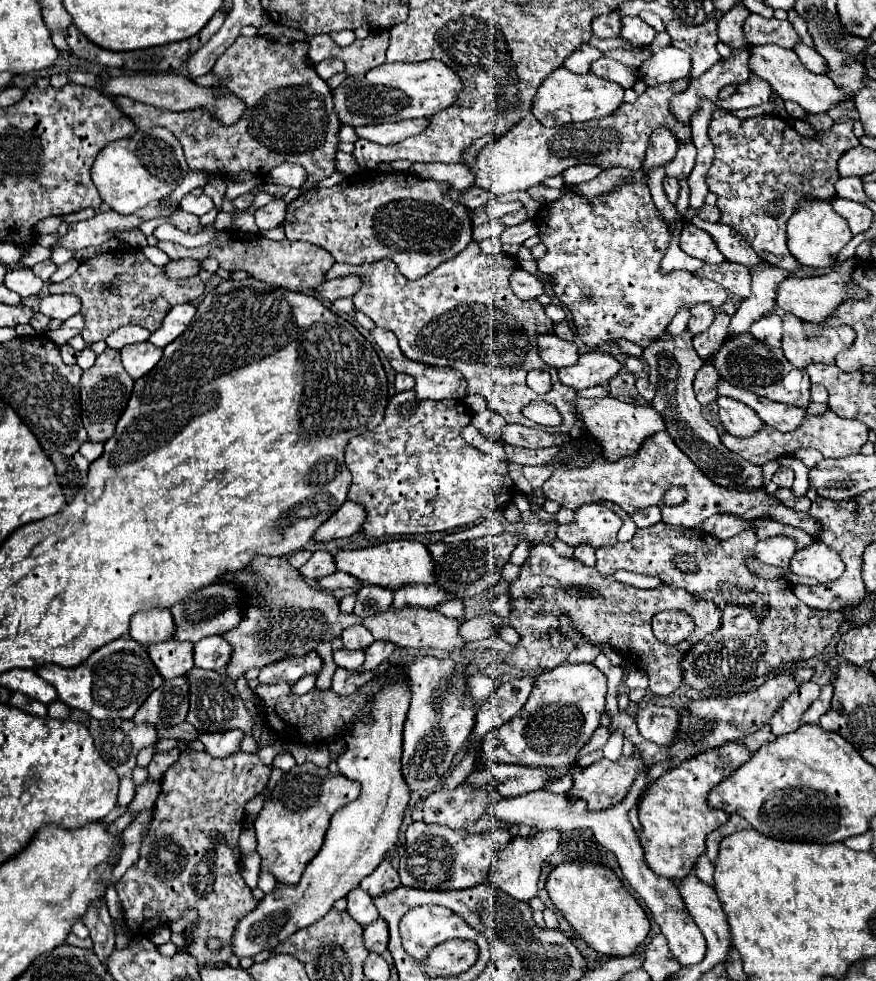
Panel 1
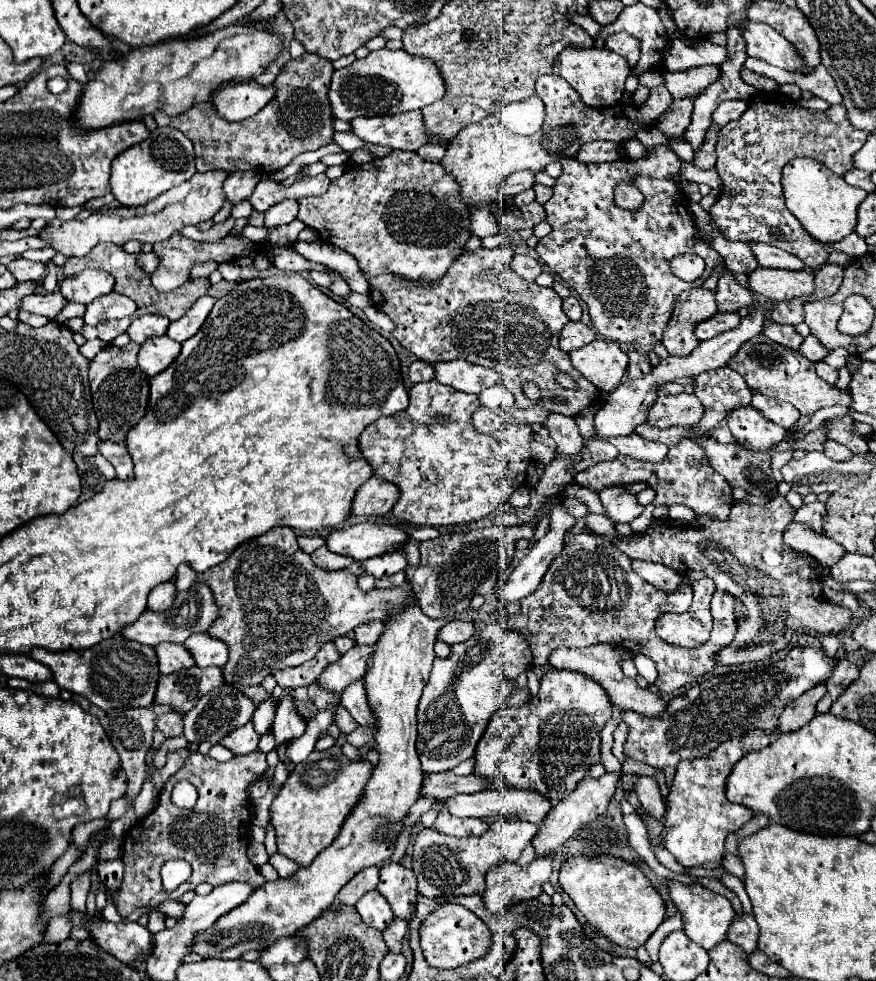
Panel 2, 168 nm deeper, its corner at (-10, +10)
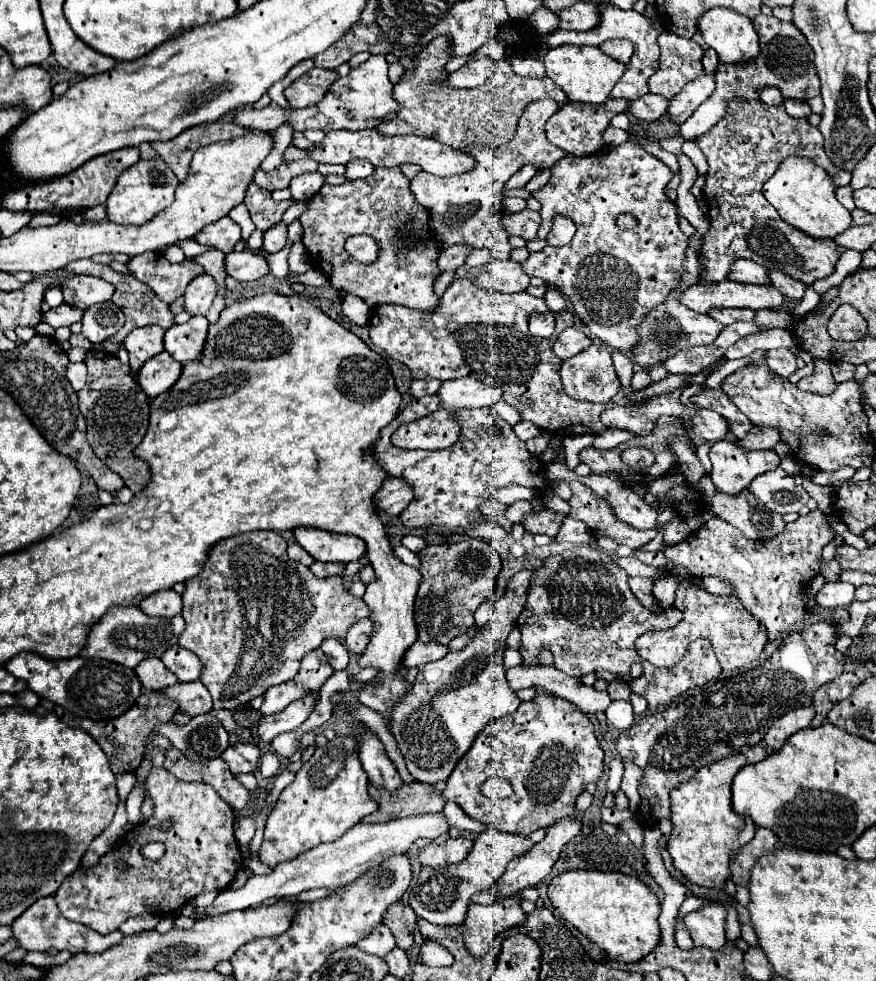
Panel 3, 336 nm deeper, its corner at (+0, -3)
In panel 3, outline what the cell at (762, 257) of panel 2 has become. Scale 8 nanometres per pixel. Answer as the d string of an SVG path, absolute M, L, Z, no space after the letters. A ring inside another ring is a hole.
M769 271L769 279L771 279L771 285L775 285L785 297L789 299L801 299L803 293L805 293L805 285L781 271Z

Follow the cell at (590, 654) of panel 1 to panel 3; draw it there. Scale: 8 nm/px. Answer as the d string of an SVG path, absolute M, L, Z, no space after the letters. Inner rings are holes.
M517 665L507 671L507 681L513 691L525 689L525 687L539 687L551 695L563 697L575 705L587 715L597 715L607 711L611 705L611 697L607 691L599 691L593 685L583 685L581 679L571 677L555 667L527 667Z

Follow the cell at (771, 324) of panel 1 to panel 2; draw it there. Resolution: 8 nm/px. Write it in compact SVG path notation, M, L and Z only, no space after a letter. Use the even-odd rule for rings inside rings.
M769 324L765 326L763 334L773 340L775 344L781 344L785 348L791 348L791 350L799 350L801 342L803 342L803 336L795 330L795 326L785 326L785 324Z

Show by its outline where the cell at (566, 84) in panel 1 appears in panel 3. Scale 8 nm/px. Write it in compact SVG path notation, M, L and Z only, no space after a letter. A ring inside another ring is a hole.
M561 45L555 49L549 49L547 55L543 57L543 65L547 71L547 77L555 81L559 89L567 95L569 101L577 103L589 103L589 105L599 105L609 99L611 89L615 83L621 79L625 67L619 65L617 61L611 61L601 49L597 47L577 47L577 45Z

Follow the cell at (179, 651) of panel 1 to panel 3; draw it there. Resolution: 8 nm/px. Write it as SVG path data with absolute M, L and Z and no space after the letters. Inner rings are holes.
M151 657L151 659L147 659L147 661L141 661L141 663L135 667L135 673L139 675L141 685L143 685L147 691L165 689L165 687L177 683L177 677L163 665L161 659L155 659L155 657Z

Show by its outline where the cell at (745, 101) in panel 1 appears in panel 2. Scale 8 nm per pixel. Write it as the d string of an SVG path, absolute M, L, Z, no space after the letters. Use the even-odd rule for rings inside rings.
M715 128L715 132L707 132L707 140L705 140L705 148L699 150L697 158L693 160L695 166L703 168L703 170L711 170L715 166L715 160L717 160L717 154L715 154L715 140L719 136L719 130Z

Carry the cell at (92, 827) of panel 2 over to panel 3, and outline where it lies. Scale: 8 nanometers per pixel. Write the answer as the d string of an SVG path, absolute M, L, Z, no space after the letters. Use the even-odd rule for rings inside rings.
M49 895L49 897L43 897L39 901L35 901L35 905L31 905L31 909L27 909L21 917L15 919L13 937L27 951L49 951L49 949L63 951L65 949L65 951L77 955L77 953L103 953L103 949L109 949L111 945L119 945L125 935L121 931L113 931L109 935L99 935L83 923L67 921L59 913L55 897Z

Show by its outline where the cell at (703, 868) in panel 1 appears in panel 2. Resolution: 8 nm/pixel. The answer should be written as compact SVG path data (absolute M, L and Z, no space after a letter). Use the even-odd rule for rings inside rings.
M725 854L725 858L723 858L723 866L727 868L727 872L729 874L733 874L733 876L737 876L737 878L745 878L743 876L743 864L741 864L741 860L737 858L737 856L731 856L731 854Z

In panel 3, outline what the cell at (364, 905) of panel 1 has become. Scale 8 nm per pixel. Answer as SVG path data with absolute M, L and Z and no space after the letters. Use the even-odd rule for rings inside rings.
M379 923L371 929L371 933L367 933L359 943L357 947L365 953L371 953L371 955L377 955L377 957L383 957L387 951L391 951L391 947L395 947L395 937L391 935L391 931Z

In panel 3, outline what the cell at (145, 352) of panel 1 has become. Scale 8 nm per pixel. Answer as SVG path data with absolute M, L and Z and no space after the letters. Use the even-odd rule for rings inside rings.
M167 351L145 361L145 365L137 373L137 383L149 397L157 397L159 393L167 391L181 373L181 363L175 361Z

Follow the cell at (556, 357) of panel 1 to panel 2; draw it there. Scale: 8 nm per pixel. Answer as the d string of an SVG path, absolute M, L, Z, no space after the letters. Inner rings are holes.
M569 322L561 330L559 346L561 346L563 352L571 352L571 350L577 350L577 348L583 348L585 344L593 342L595 338L597 338L597 334L589 326L585 326L583 322Z

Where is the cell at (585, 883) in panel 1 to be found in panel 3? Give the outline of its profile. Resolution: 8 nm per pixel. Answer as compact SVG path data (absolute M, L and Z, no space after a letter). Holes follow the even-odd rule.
M598 869L567 871L551 879L549 899L563 919L597 943L613 961L637 963L661 941L661 929L657 923L661 905L645 883L629 875Z

